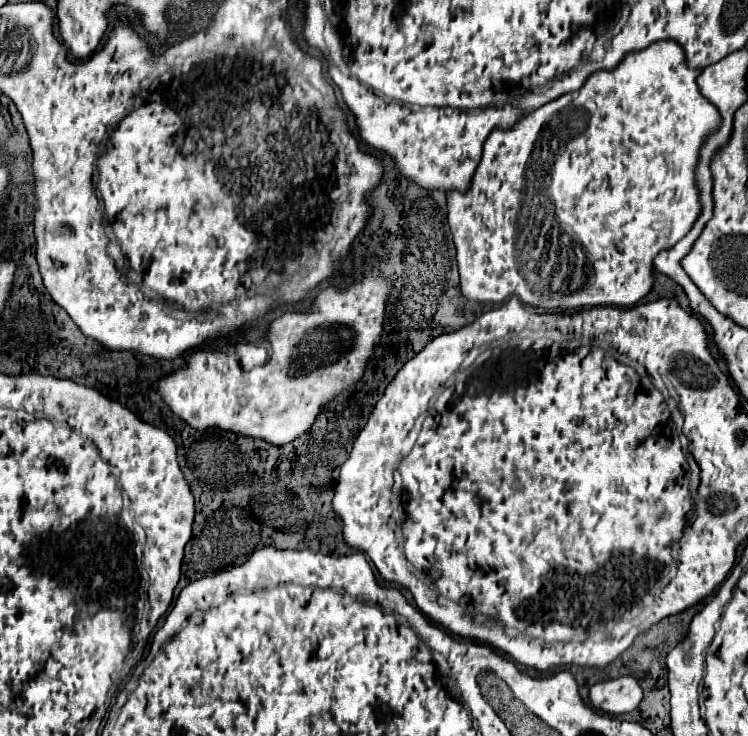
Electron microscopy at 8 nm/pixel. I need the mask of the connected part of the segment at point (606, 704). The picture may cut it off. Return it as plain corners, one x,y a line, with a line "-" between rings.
617,677
617,679
607,679
601,683
595,683
589,689
589,701
595,709
601,709
609,715
619,715
619,713
629,713
633,711
643,693
633,677

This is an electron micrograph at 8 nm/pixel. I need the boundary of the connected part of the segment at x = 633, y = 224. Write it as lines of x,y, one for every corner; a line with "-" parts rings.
659,41
643,51
629,53
619,67
613,71
593,73
579,91
565,93
559,99
531,111
511,129
495,129
483,147
483,159
475,171
471,187
467,193
451,191
447,195
449,207
449,229
453,233
453,243
457,247
457,265
461,275
461,291
467,299
501,303
509,295
519,297
523,303
541,307
545,311
573,311
577,307
597,307
597,305
617,305
631,307
643,299
653,285
653,255
663,249
673,247
685,233
693,227
701,213
699,195
695,189
695,163
699,157
699,147
711,131
721,123
719,111
699,93
697,79
699,71
685,65
685,53
675,41

